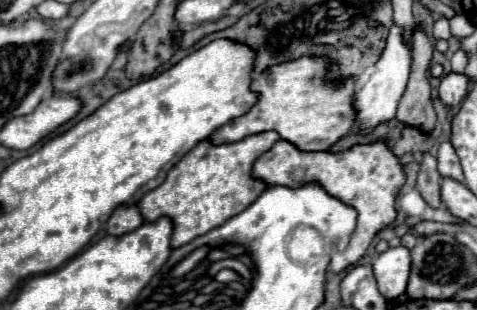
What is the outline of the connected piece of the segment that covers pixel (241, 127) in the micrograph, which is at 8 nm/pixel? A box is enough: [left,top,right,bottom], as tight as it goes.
[210,56,356,150]

